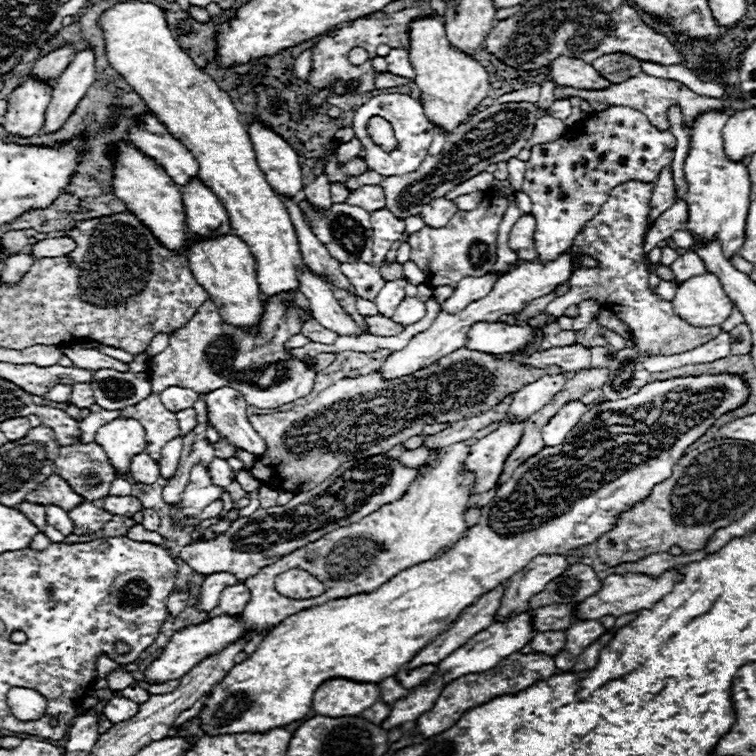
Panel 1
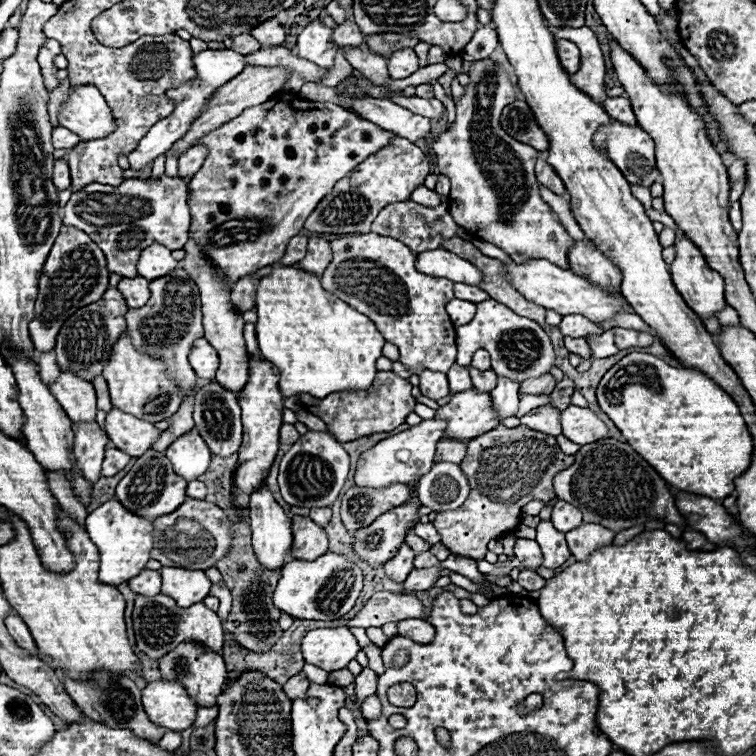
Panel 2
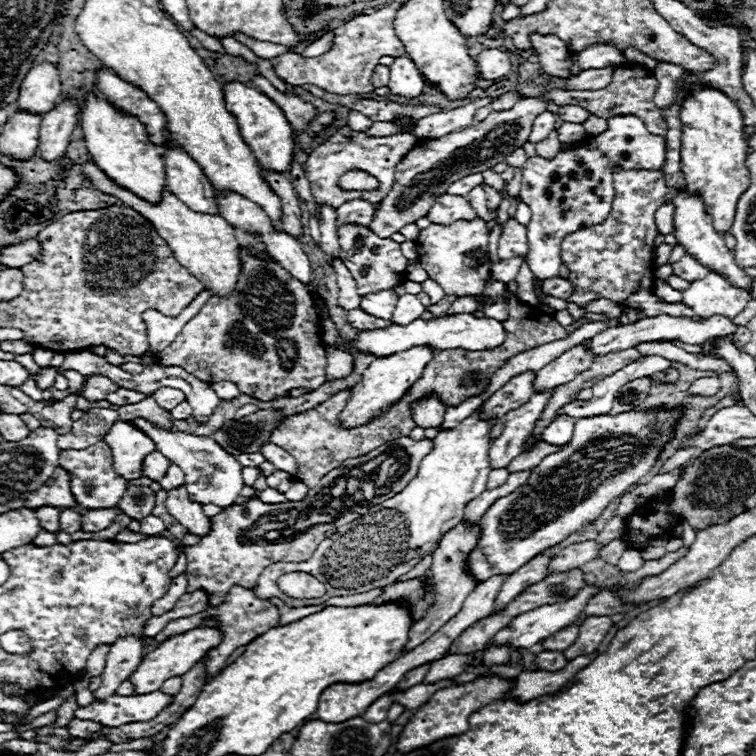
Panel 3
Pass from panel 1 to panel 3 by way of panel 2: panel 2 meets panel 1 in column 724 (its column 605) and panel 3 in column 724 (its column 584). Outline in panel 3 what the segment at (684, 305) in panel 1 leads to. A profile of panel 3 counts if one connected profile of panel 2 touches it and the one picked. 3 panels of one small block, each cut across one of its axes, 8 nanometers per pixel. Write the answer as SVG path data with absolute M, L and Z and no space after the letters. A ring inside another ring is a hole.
M710 272L702 280L690 282L690 286L682 292L682 302L692 308L698 316L726 316L734 318L748 304L750 294L734 288L716 272Z

